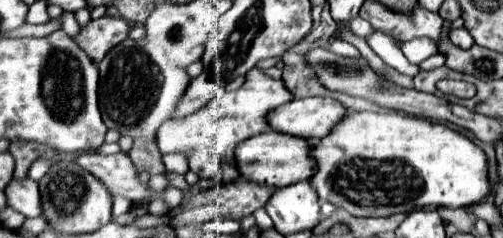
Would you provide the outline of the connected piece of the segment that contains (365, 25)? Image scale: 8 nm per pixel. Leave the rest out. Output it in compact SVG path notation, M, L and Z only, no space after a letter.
M360 16L349 20L348 23L350 30L363 38L367 37L367 35L370 35L374 31L374 28L371 26L371 24L362 19Z

